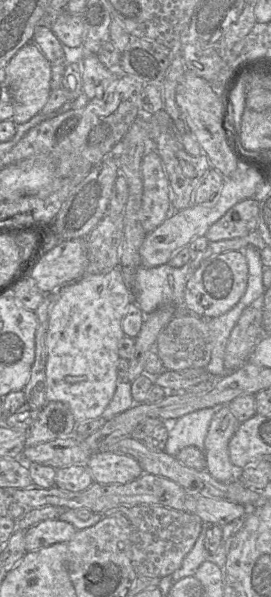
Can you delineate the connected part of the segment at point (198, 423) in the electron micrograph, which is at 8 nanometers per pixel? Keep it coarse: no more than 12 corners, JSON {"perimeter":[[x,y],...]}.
{"perimeter":[[225,404],[178,418],[164,451],[174,457],[187,446],[204,452],[213,416]]}

